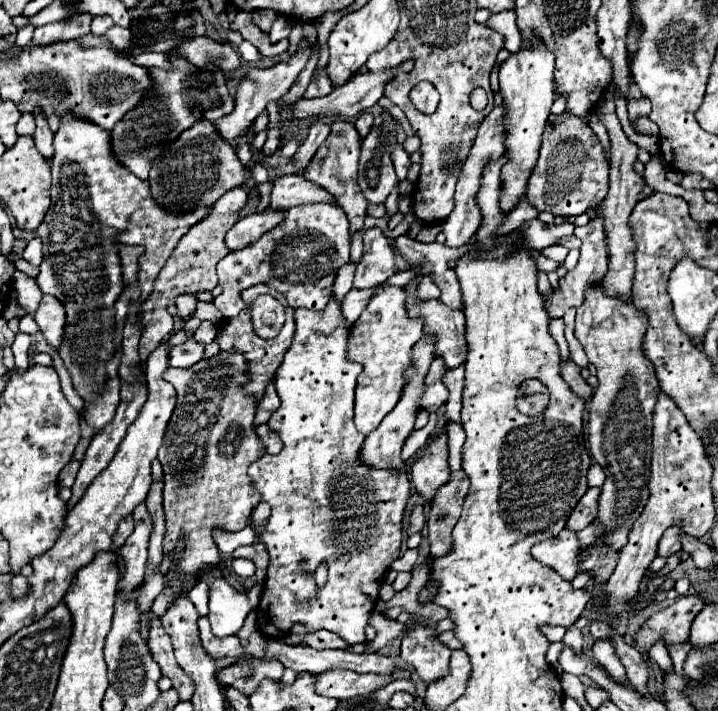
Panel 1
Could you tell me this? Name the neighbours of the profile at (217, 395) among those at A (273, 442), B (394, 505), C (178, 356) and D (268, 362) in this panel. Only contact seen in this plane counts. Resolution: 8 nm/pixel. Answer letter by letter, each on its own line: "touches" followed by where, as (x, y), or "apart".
A: touches (261, 440)
B: touches (251, 480)
C: touches (188, 367)
D: touches (247, 370)

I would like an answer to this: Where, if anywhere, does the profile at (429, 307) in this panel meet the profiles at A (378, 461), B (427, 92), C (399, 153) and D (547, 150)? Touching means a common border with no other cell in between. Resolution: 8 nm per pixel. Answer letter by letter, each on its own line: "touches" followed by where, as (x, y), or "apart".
A: touches (435, 341)
B: apart
C: apart
D: apart

